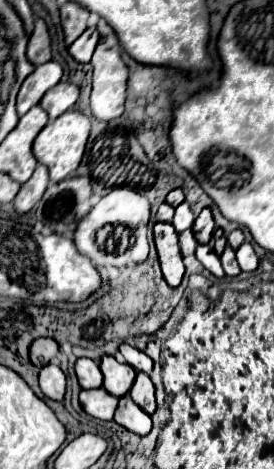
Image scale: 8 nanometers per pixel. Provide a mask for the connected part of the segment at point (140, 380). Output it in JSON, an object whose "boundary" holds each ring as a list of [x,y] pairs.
{"boundary":[[[137,373],[129,395],[133,397],[133,401],[137,401],[137,405],[141,405],[141,409],[149,411],[149,415],[155,411],[155,385],[147,373]]]}

